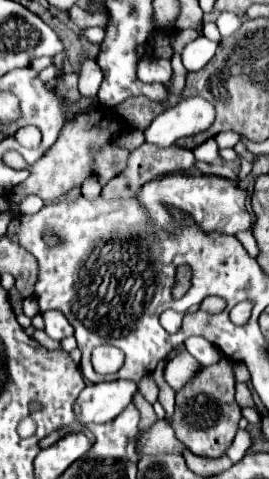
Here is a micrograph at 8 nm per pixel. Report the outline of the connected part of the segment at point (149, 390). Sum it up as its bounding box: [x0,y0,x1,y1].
[138,374,158,404]

